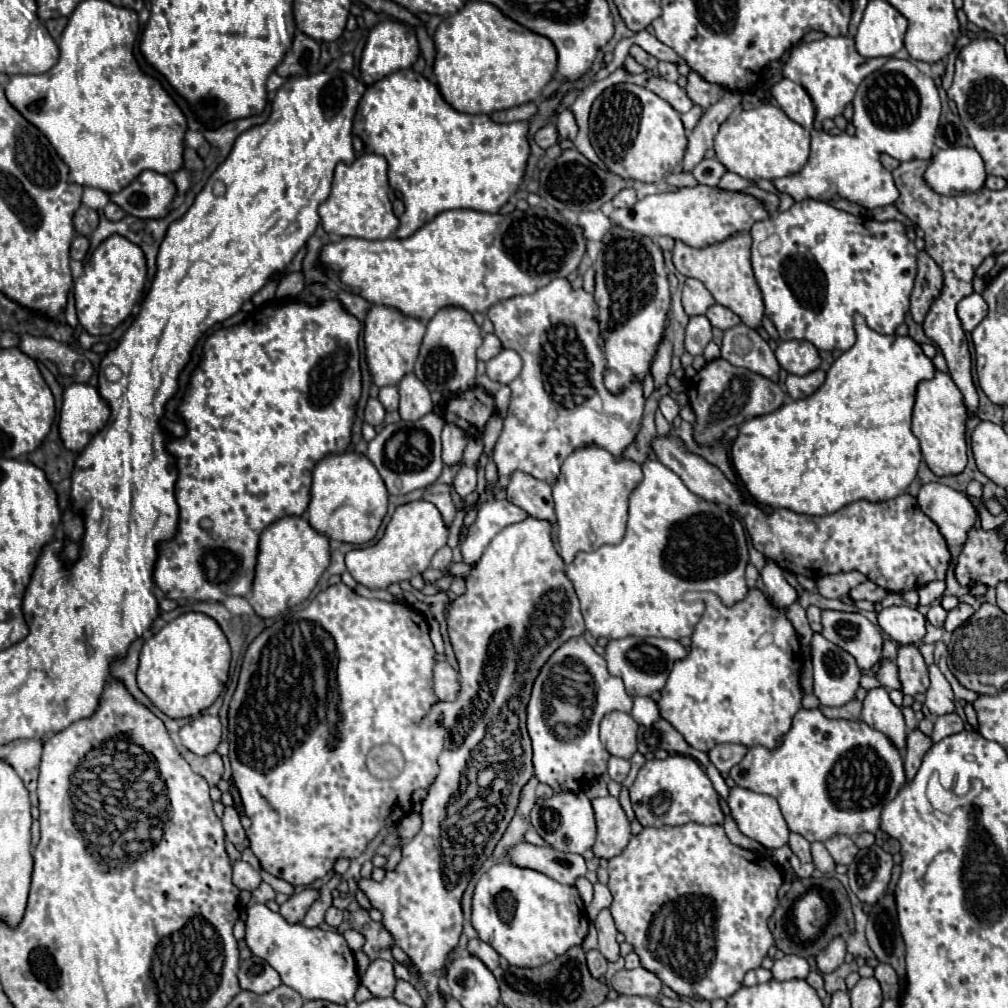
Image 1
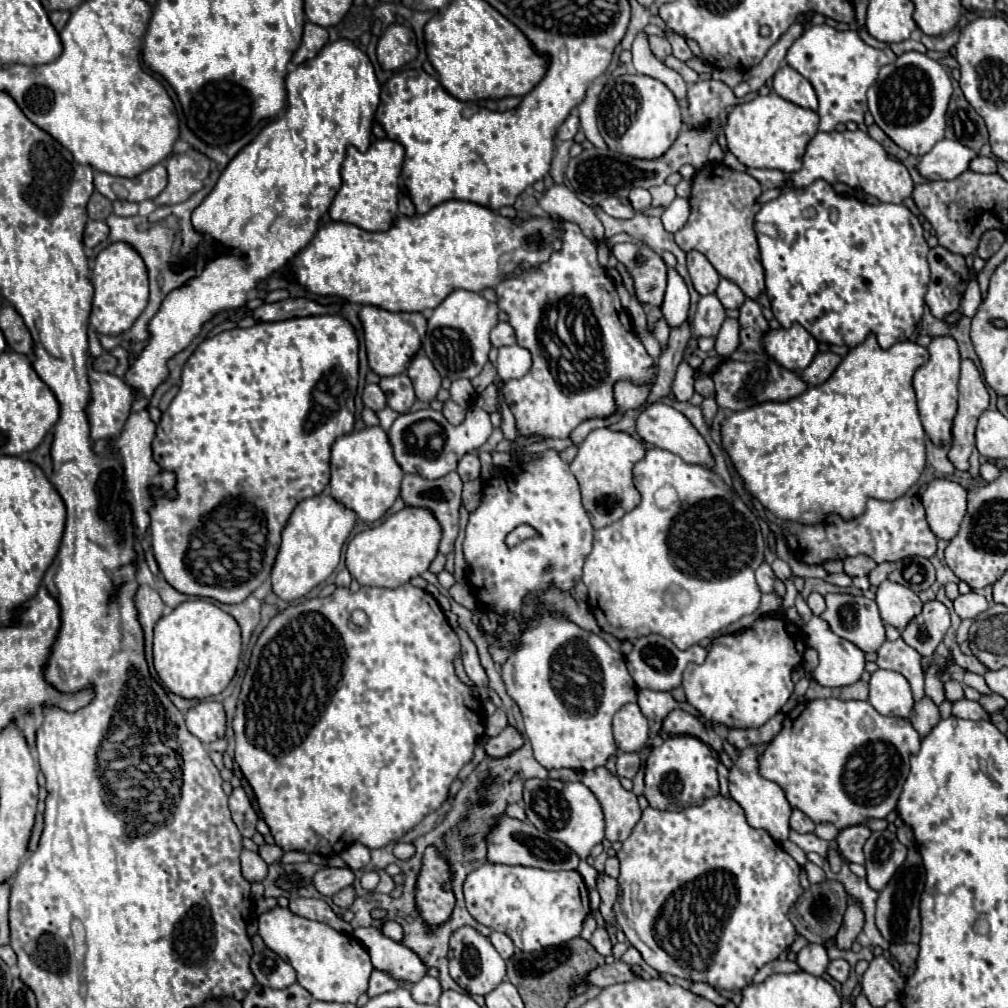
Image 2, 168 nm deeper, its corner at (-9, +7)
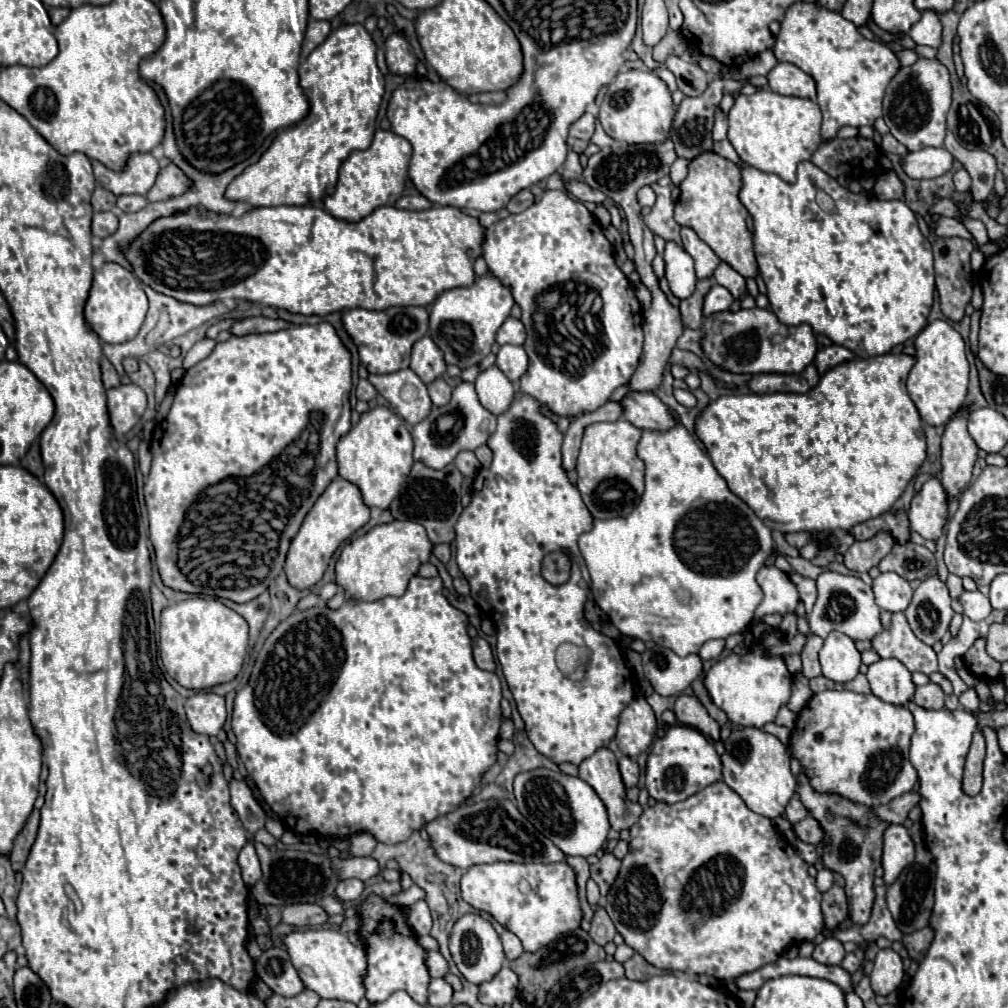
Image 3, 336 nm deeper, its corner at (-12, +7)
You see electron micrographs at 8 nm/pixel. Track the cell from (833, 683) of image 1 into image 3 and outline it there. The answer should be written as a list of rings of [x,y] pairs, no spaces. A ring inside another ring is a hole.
[[[831,632],[825,638],[823,648],[819,650],[819,662],[825,678],[845,684],[859,674],[861,654],[849,636],[841,632]]]

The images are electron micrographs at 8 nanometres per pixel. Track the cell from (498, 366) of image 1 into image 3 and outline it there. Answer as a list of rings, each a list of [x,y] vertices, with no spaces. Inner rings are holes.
[[[511,344],[501,346],[501,350],[497,354],[497,368],[511,382],[517,382],[527,372],[527,366],[529,366],[529,360],[527,360],[523,346],[511,346]]]

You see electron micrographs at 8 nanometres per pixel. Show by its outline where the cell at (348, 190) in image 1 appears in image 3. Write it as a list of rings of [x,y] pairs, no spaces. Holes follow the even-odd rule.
[[[379,128],[367,150],[353,152],[343,162],[335,192],[323,200],[327,212],[331,212],[331,216],[339,216],[339,220],[359,222],[363,220],[363,216],[369,216],[379,206],[387,206],[387,204],[393,206],[397,198],[403,194],[409,160],[411,160],[409,140]]]

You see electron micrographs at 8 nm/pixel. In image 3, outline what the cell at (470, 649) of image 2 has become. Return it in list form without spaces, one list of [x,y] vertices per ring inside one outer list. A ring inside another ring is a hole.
[[[475,638],[473,640],[473,658],[475,658],[477,668],[481,668],[481,670],[495,670],[495,660],[493,660],[491,646],[483,638]]]

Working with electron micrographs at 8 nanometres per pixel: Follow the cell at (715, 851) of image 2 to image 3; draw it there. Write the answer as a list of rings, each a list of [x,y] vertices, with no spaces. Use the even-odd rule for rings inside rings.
[[[715,782],[683,802],[677,804],[657,802],[655,806],[643,810],[639,822],[633,824],[629,830],[629,852],[621,860],[621,870],[615,884],[609,890],[605,910],[611,916],[617,932],[625,938],[625,944],[631,946],[635,952],[639,952],[649,964],[661,970],[683,972],[691,978],[699,974],[707,974],[717,980],[737,980],[743,974],[755,972],[765,964],[775,962],[789,946],[797,946],[801,942],[813,940],[823,930],[823,916],[819,904],[821,904],[821,892],[815,888],[815,878],[807,874],[807,862],[793,850],[787,838],[773,828],[769,818],[751,812],[747,804],[741,800],[741,796],[735,794],[725,782]]]

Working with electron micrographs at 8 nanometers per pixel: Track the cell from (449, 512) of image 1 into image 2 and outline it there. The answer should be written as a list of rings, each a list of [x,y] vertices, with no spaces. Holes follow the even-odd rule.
[[[450,472],[442,478],[436,478],[436,480],[426,480],[422,476],[416,476],[416,474],[404,474],[404,480],[402,480],[402,490],[400,490],[400,498],[404,500],[406,506],[414,506],[414,508],[426,508],[430,510],[440,528],[442,528],[442,540],[440,540],[440,552],[442,554],[450,554],[454,550],[454,540],[458,536],[458,516],[460,516],[460,492],[462,492],[462,480],[458,476],[458,472]]]

